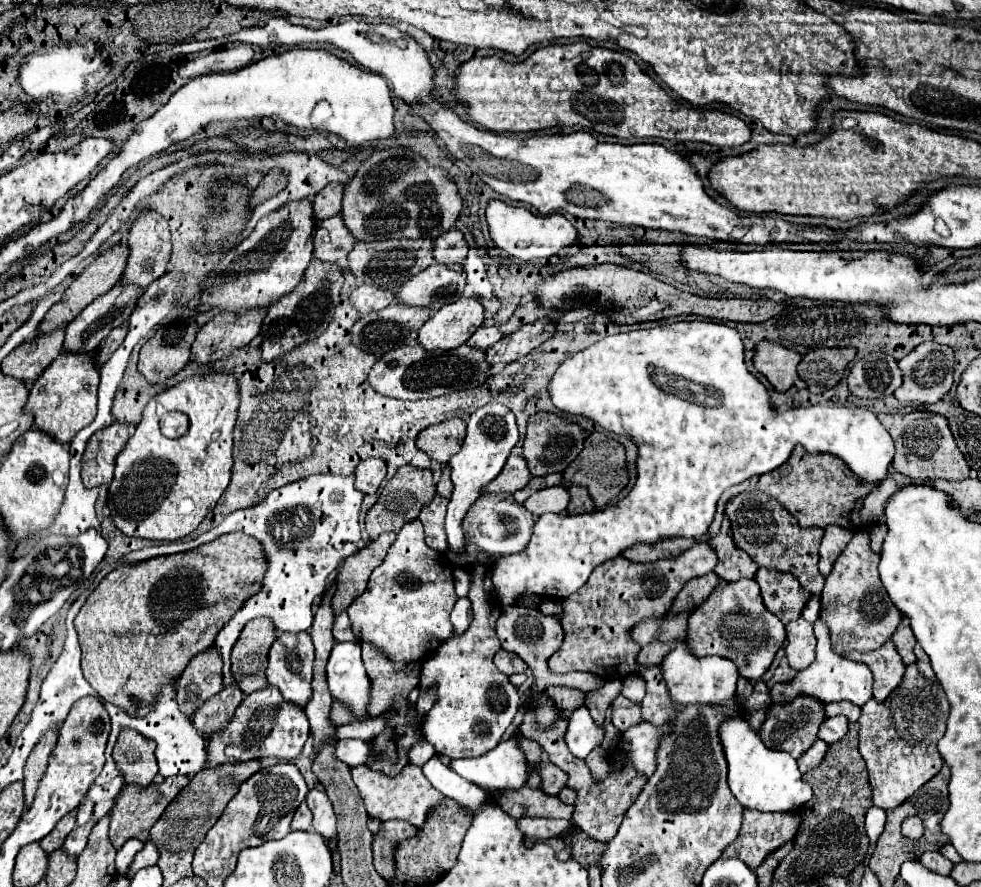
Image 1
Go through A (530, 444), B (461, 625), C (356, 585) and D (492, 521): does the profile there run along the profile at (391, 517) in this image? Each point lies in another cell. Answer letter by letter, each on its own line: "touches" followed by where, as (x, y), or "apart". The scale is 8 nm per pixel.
A: apart
B: apart
C: touches (383, 533)
D: apart

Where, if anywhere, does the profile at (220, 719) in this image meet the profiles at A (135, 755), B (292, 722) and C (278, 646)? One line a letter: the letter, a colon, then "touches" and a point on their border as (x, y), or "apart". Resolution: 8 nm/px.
A: apart
B: touches (229, 721)
C: apart

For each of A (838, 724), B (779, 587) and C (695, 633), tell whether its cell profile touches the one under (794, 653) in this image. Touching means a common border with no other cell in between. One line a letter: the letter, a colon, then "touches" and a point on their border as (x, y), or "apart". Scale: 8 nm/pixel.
A: apart
B: touches (792, 621)
C: touches (785, 635)

